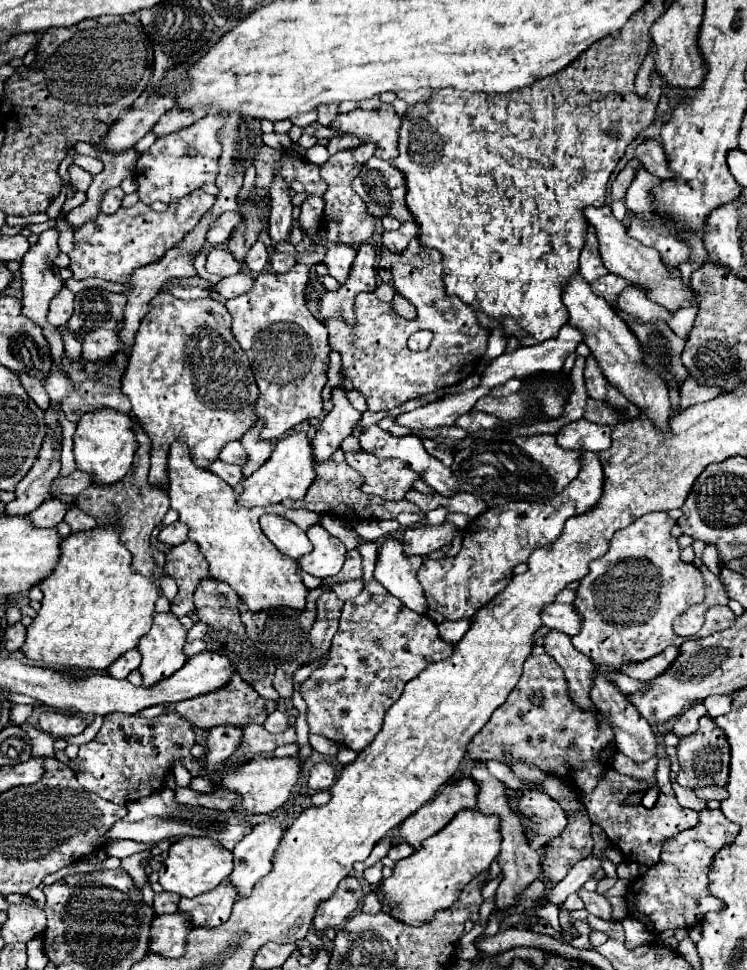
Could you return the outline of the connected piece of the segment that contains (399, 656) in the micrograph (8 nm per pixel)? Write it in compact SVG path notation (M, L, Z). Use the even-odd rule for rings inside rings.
M365 584L359 596L345 602L327 662L299 688L307 702L309 734L325 736L355 752L377 736L387 708L401 696L405 684L427 664L451 656L455 648L439 638L433 620L405 608L381 584L371 586Z

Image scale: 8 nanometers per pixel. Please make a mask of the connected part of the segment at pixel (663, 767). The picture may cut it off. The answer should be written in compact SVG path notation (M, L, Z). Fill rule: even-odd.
M661 758L657 764L655 784L659 788L659 798L651 810L643 808L641 804L619 804L619 792L647 792L651 788L651 784L645 780L635 780L631 776L623 776L623 774L615 772L613 768L605 776L601 776L597 788L591 794L581 796L581 802L587 808L589 818L605 830L609 842L615 848L619 848L619 852L623 852L625 860L637 862L639 866L657 864L659 854L663 850L663 842L677 836L683 830L695 828L699 822L699 812L679 806L671 780L669 780L669 766L671 766L671 762L667 758ZM639 822L641 822L641 830L633 830Z

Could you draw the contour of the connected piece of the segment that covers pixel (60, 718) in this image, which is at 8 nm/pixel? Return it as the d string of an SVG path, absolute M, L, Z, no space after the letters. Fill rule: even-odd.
M43 712L39 716L39 728L53 738L65 738L72 734L81 734L87 728L87 722L79 716L63 714L63 712Z

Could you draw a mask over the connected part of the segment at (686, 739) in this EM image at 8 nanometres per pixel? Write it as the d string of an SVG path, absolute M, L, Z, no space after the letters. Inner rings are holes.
M703 716L699 720L699 730L695 734L683 736L677 746L677 758L679 758L679 772L677 772L677 784L683 788L699 790L705 786L727 786L729 776L729 742L725 740L725 732L715 726L711 716Z

